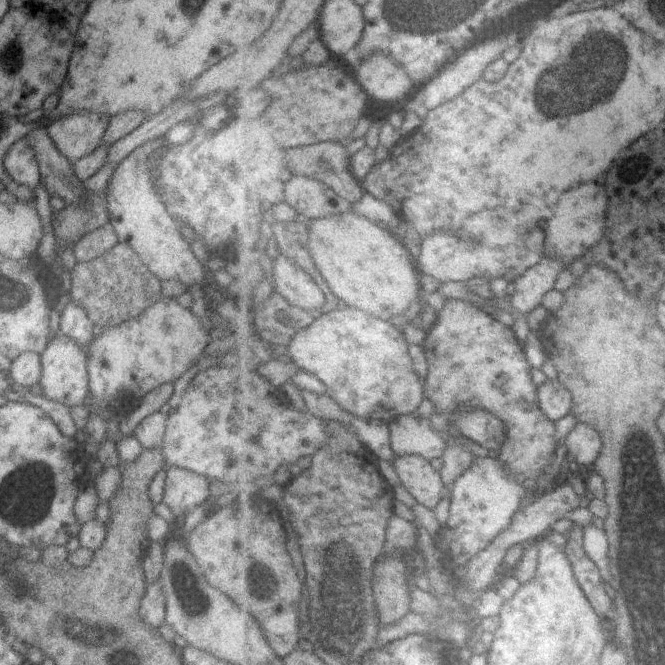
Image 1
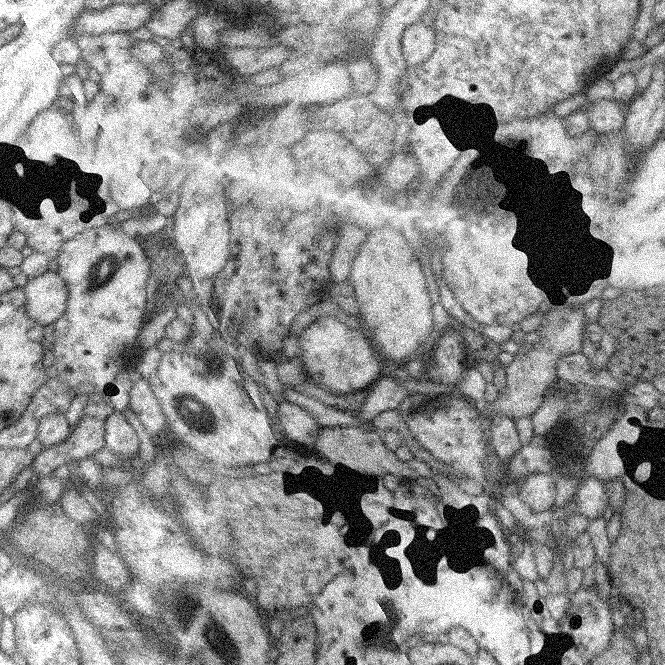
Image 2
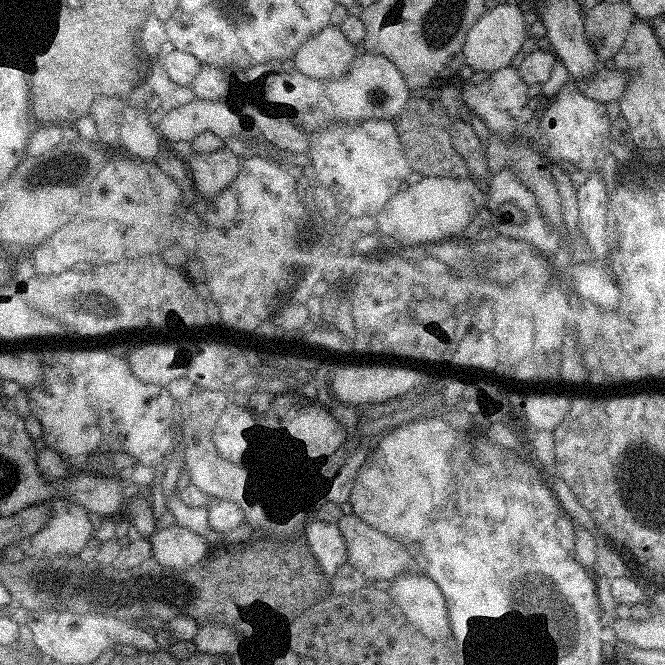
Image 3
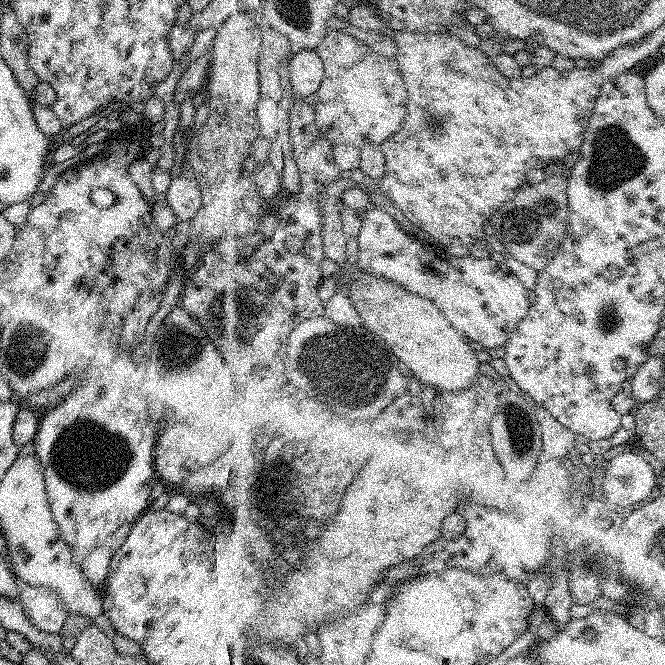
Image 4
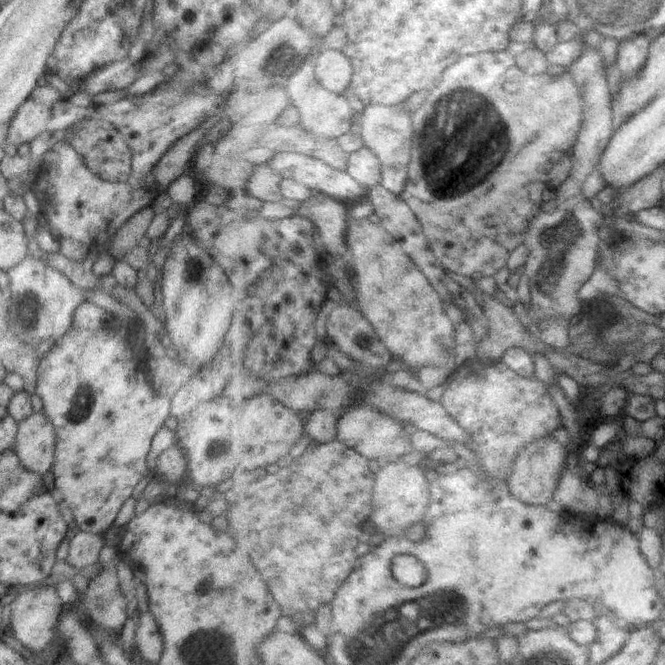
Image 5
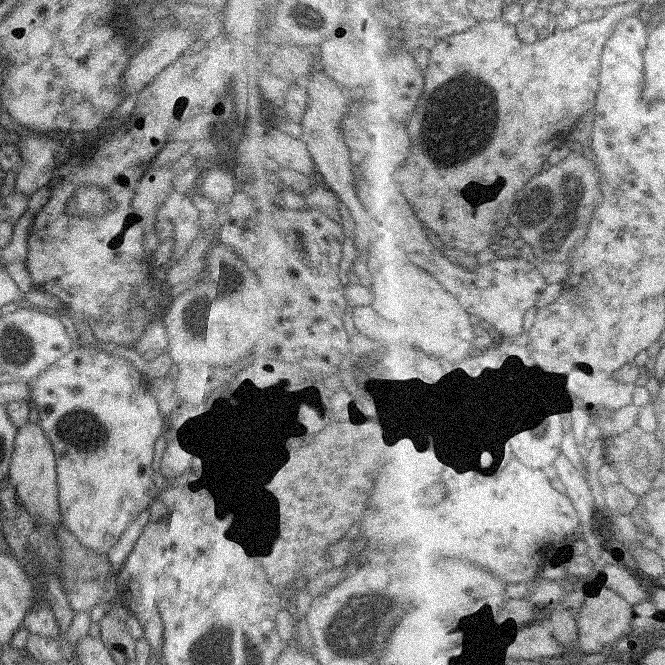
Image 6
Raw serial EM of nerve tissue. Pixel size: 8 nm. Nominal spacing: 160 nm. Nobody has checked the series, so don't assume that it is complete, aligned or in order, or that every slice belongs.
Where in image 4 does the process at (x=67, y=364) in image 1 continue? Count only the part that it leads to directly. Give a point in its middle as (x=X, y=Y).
(x=19, y=501)

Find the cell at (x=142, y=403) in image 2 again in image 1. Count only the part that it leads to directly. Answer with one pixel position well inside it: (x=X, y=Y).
(x=183, y=490)

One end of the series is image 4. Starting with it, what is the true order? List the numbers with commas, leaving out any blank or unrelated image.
4, 6, 5, 2, 3, 1

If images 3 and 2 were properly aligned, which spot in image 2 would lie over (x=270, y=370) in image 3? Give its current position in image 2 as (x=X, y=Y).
(x=383, y=397)

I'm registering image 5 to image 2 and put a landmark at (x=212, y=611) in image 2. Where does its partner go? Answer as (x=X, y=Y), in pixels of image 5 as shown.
(x=249, y=642)

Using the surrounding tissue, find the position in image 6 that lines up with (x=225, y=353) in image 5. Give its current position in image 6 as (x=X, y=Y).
(x=248, y=333)

